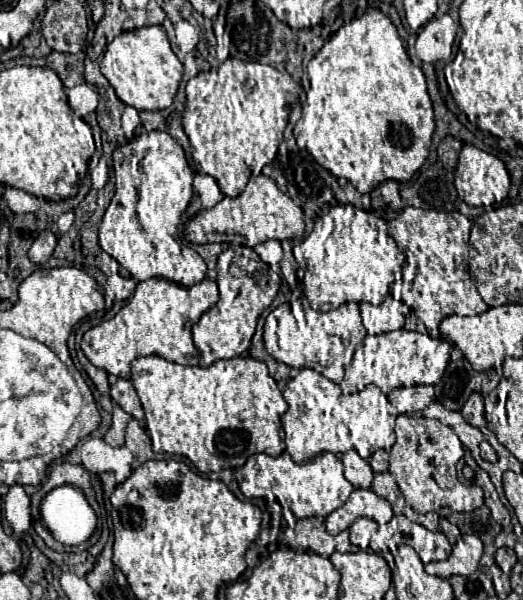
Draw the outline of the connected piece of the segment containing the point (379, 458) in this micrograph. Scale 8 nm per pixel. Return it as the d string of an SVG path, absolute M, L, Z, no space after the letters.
M377 450L377 452L371 456L369 464L371 464L371 468L373 468L375 472L385 472L385 470L387 470L387 460L389 460L387 452L385 452L385 450Z

